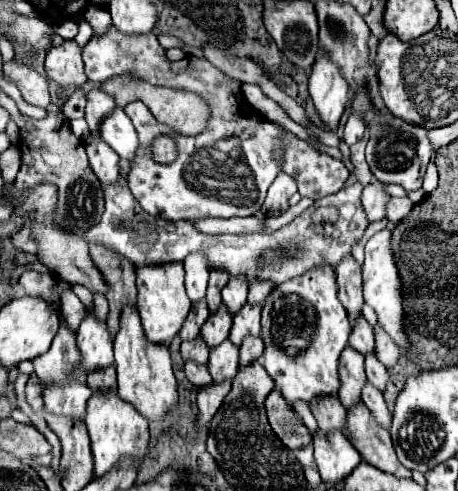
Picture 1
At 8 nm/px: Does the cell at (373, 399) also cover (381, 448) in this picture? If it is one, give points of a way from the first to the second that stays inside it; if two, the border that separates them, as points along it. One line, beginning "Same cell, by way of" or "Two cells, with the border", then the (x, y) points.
Two cells, with the border (361, 401), (364, 401), (365, 407), (369, 408), (369, 413), (373, 414), (373, 417), (376, 419), (377, 425), (382, 425), (383, 427), (388, 428)

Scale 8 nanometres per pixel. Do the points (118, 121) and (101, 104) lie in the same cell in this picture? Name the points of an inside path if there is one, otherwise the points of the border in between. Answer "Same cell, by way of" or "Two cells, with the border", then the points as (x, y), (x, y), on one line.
Two cells, with the border (101, 138), (99, 133), (100, 122), (103, 122), (103, 119), (107, 117), (107, 115), (111, 113), (111, 111), (117, 105)

